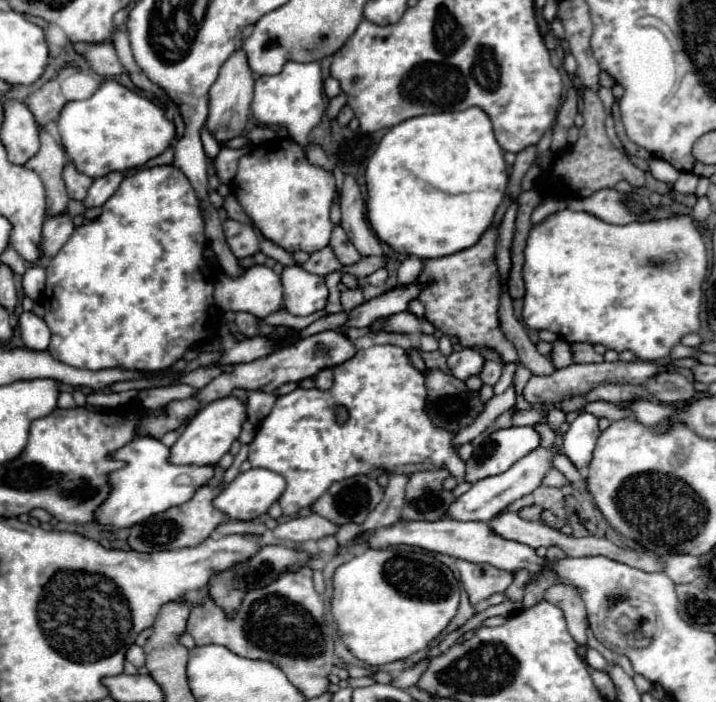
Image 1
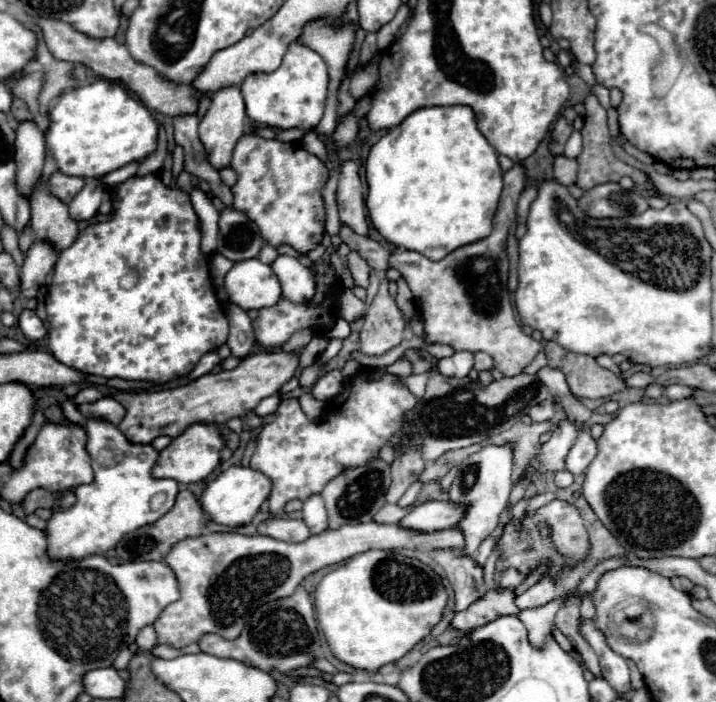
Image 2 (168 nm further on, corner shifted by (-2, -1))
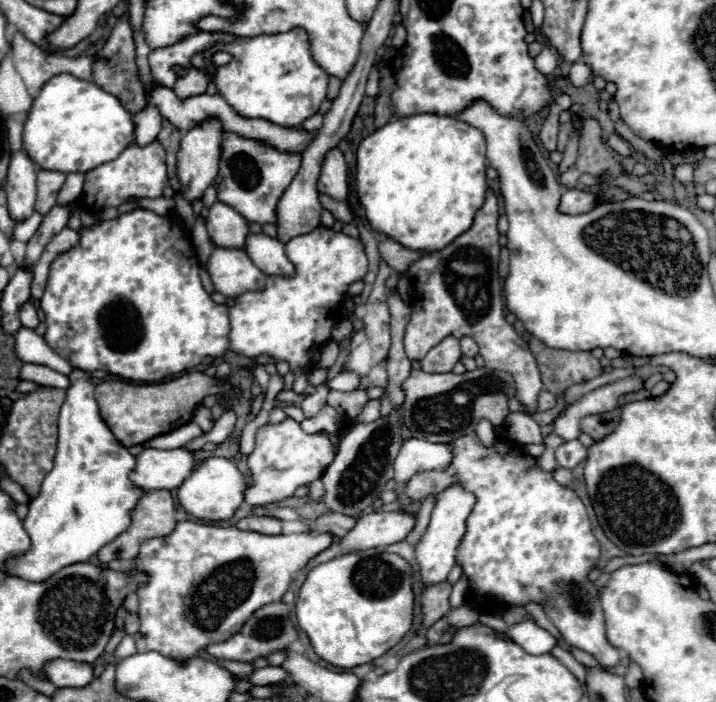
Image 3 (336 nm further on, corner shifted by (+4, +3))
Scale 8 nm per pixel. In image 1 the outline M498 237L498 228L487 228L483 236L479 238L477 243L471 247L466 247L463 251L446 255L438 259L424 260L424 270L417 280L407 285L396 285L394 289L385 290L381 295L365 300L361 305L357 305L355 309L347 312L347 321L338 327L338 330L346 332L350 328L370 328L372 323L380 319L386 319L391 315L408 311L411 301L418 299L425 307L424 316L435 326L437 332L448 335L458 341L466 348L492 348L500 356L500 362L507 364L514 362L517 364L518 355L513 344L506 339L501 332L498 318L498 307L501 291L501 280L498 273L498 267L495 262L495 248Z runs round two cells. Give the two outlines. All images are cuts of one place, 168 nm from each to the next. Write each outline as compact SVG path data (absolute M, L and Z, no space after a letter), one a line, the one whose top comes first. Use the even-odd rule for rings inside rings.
M487 228L483 236L477 243L471 247L466 247L463 251L446 255L438 259L424 260L424 270L417 277L419 282L430 282L430 284L421 291L418 301L421 301L425 307L424 316L435 326L437 332L448 335L458 341L466 348L492 348L500 356L500 362L507 364L514 362L517 364L518 355L513 344L506 339L501 332L498 318L498 307L501 291L501 280L498 273L498 267L495 262L495 248L498 237L498 228Z
M415 280L407 285L396 285L394 289L385 290L381 295L365 300L347 312L347 321L338 330L346 332L350 328L370 328L372 323L380 319L408 311L411 301L418 299L421 291L429 284Z

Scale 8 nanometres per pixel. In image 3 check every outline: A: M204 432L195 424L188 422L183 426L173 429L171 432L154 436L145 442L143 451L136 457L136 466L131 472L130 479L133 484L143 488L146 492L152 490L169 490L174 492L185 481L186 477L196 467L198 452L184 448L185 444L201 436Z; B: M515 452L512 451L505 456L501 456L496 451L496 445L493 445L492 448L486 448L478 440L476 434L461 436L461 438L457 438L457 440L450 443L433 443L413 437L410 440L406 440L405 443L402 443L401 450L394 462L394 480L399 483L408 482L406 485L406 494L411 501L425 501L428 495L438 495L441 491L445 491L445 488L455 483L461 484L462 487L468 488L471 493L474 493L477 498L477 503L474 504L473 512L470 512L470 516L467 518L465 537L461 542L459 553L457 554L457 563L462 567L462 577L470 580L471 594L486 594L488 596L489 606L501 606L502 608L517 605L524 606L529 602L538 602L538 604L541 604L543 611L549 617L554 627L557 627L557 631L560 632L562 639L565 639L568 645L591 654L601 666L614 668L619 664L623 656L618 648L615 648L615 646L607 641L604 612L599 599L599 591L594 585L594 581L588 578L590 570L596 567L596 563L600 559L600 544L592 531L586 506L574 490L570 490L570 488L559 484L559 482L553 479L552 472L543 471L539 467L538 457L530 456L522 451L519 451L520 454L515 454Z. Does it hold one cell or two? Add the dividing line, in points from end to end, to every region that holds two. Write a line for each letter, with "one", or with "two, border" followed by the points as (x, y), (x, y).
A: two, border (183, 447), (147, 447), (144, 449)
B: two, border (450, 443), (453, 457), (447, 467), (442, 471), (431, 470), (416, 473), (407, 481)

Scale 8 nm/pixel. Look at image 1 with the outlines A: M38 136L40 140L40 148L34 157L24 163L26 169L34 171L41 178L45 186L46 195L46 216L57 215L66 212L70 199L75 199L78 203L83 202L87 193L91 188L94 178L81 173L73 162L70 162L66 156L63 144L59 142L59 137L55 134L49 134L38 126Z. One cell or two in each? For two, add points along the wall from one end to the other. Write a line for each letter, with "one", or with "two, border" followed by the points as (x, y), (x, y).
A: two, border (69, 161), (62, 171), (62, 178), (67, 195), (70, 198)

